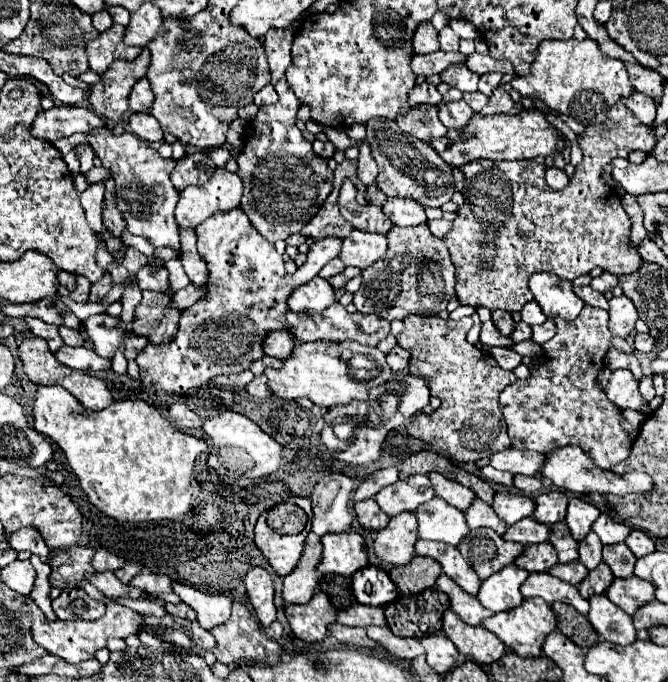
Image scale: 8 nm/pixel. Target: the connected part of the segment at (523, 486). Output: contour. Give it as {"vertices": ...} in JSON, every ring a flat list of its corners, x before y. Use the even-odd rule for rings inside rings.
{"vertices":[[514,476,514,486,524,492,524,494,532,494,532,492,538,492,542,488,542,482,538,476]]}

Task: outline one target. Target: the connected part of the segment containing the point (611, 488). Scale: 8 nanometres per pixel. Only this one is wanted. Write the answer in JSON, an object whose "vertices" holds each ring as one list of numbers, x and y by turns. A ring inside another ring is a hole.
{"vertices":[[564,446,564,448,556,448,554,452,550,452,546,456,544,468,540,468,540,476,548,478,552,482,552,486,556,486,558,490,564,492,572,492,572,494,580,494,586,496,588,492,612,492,618,496,630,494,630,492,648,492,652,490,652,478,648,474,642,472,626,472,626,474,614,474,612,470,604,470,600,468,596,462,592,462,592,458,576,446]]}

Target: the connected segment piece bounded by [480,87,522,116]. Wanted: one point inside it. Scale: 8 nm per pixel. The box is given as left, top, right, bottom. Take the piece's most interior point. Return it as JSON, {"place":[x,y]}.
{"place":[500,103]}

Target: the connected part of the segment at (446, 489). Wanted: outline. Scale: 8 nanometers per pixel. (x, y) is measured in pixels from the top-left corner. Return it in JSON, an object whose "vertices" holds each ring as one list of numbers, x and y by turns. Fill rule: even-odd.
{"vertices":[[432,472,432,474,428,474,428,478,432,480,436,496,446,500,448,504,456,506,462,512,466,512,470,508,470,504,474,502,474,498,476,498,470,488,466,488,466,486,454,482,454,480,448,480,446,476,440,476,440,474]]}

